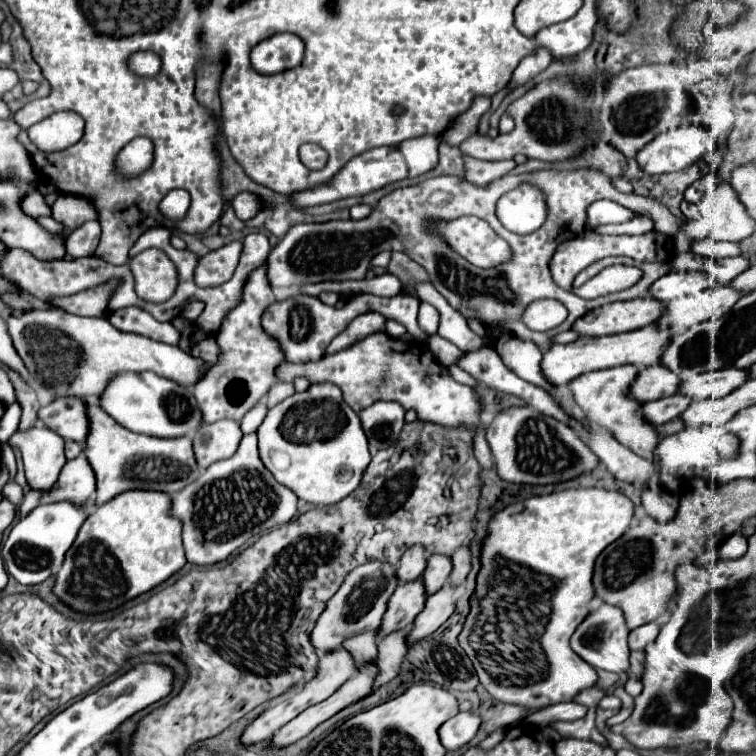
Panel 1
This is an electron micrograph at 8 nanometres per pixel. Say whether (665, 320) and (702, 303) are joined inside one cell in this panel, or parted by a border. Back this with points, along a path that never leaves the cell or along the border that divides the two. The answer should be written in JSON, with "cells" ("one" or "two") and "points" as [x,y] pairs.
{"cells":"one","points":[[684,307]]}

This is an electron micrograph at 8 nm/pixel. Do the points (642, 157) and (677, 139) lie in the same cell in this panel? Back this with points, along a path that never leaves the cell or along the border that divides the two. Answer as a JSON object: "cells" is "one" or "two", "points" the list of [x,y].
{"cells":"one","points":[[659,144]]}

